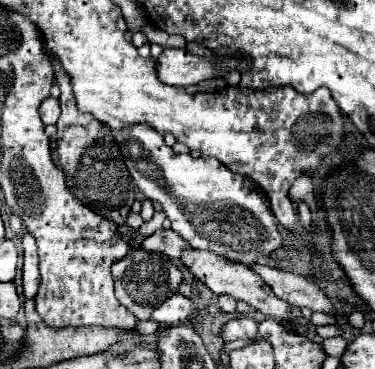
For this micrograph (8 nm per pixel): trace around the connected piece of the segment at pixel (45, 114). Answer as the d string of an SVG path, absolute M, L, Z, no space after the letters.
M46 98L42 104L40 104L40 118L44 124L56 124L60 116L60 102L56 98Z

